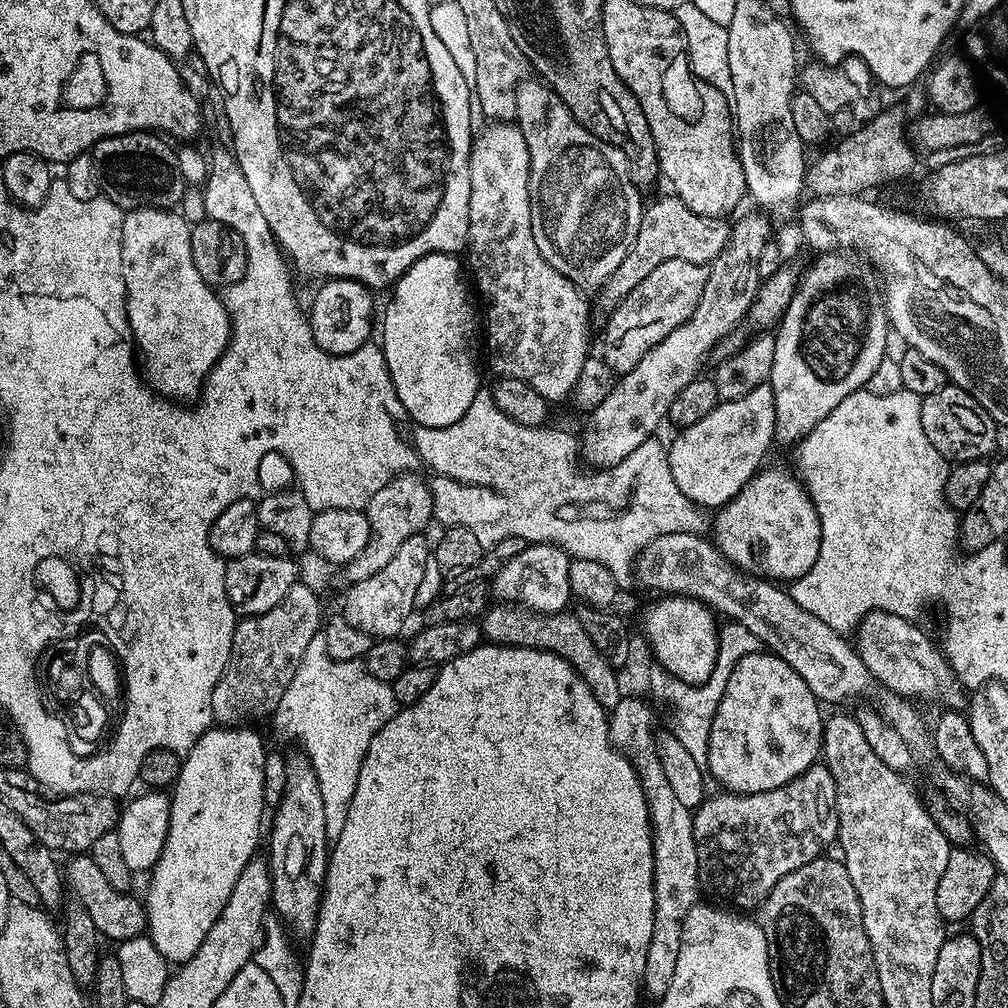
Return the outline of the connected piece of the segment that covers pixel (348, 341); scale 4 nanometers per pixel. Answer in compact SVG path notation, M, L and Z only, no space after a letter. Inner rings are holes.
M335 278L329 279L320 288L320 293L312 300L312 312L310 308L310 319L312 321L312 333L318 342L318 346L324 352L329 352L332 356L347 356L359 353L364 345L369 343L371 334L374 332L374 324L372 328L372 296L365 285L359 280L338 280Z

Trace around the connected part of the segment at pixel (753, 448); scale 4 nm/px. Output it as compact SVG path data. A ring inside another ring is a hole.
M771 383L759 384L742 398L720 401L706 417L675 433L676 438L667 445L667 460L678 490L697 507L716 510L728 504L741 492L749 478L756 475L763 465L763 458L776 434L776 407Z

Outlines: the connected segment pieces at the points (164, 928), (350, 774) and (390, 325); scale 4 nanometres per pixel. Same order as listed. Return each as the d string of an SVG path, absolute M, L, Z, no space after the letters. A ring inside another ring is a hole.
M213 726L209 728L207 732L200 735L198 742L194 742L187 749L180 766L180 772L170 788L171 804L168 837L165 839L161 856L150 871L152 881L148 884L148 900L146 899L146 911L148 913L146 935L148 939L154 942L154 946L158 946L158 954L162 954L165 960L176 966L185 964L190 958L194 958L194 954L198 950L198 946L202 946L206 934L210 934L210 926L214 926L214 922L218 922L230 894L234 894L234 882L238 882L238 874L242 874L242 870L246 870L248 863L257 855L256 847L260 844L260 823L263 822L264 812L266 812L263 790L263 762L266 746L264 746L263 738L252 728L255 727Z
M323 631L314 634L298 662L297 672L276 706L274 719L277 730L286 739L304 743L302 751L314 766L314 774L322 790L329 833L342 830L358 786L362 758L366 758L366 750L374 734L378 734L378 730L382 730L397 711L391 684L368 675L359 660L338 662L330 658Z
M435 252L429 256L418 258L418 262L414 262L414 266L410 266L410 270L406 270L406 274L402 274L391 289L391 292L393 291L392 301L389 302L388 309L384 312L384 325L381 328L379 325L378 328L378 336L380 332L378 346L384 351L386 366L394 382L394 390L398 394L402 406L410 414L412 421L427 428L445 428L454 422L458 422L458 418L462 418L462 414L466 414L466 410L470 410L470 402L474 402L474 398L482 391L480 376L476 373L476 364L472 361L471 354L468 353L472 348L472 343L476 340L476 312L472 309L472 300L468 297L467 286L464 285L464 276L466 280L465 269L464 272L460 269L460 264L456 259L455 255L447 252Z

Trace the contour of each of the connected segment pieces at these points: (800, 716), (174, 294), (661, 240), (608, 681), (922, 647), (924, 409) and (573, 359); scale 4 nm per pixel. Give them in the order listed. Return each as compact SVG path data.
M767 650L746 654L746 658L742 658L738 662L738 666L734 666L734 674L730 674L730 682L726 682L726 694L722 694L722 702L718 702L718 710L714 714L714 722L710 730L710 742L708 743L707 775L715 780L721 789L737 794L765 792L766 790L774 790L778 786L786 786L786 782L798 778L807 768L812 767L821 759L824 746L825 717L820 716L820 708L822 709L821 701L816 699L816 695L810 690L810 686L806 686L806 682L802 682L802 678L798 678L798 670L786 666L786 662L782 662L782 658L778 658Z
M144 207L125 211L122 222L128 321L139 355L144 355L142 372L152 391L173 402L192 402L201 395L212 367L228 348L232 319L217 289L206 283L198 274L198 266L194 266L189 221L184 221L176 210Z
M667 194L661 200L656 200L645 207L644 217L638 226L638 238L634 246L622 258L622 266L606 278L606 282L600 286L599 292L594 296L594 308L603 314L610 314L621 302L662 262L670 262L674 258L682 258L682 262L694 262L708 266L712 263L722 249L727 246L730 224L727 219L715 216L699 216L694 214L675 194Z
M496 602L485 611L479 621L483 639L489 644L511 644L517 648L537 648L543 652L553 652L560 656L579 674L582 682L590 686L594 698L605 710L618 706L622 689L617 669L590 642L590 634L582 626L582 622L571 611L563 612L530 612L523 606L513 606L507 602Z
M889 612L866 614L854 629L854 647L862 658L873 681L889 693L913 702L937 700L945 709L960 710L965 707L966 696L952 666L943 651L919 628L919 623Z
M955 386L939 388L934 394L921 399L920 414L922 430L926 434L926 438L930 438L930 446L934 446L934 450L938 450L938 454L943 456L945 461L982 460L991 457L991 452L996 448L996 431L998 431L996 421L973 396L966 394L966 390Z
M492 122L489 125L489 128L481 136L479 133L472 142L472 153L470 154L470 226L468 227L468 243L466 245L468 260L472 263L471 279L472 276L476 279L476 288L480 291L485 306L488 307L488 356L492 359L492 368L496 374L522 378L522 382L534 386L534 390L538 390L538 394L542 394L542 398L546 401L567 401L575 390L578 374L582 374L582 366L587 362L590 355L590 349L588 349L588 308L590 312L590 304L589 301L588 304L584 301L587 300L585 293L571 284L565 276L558 274L558 270L554 270L554 266L547 264L542 258L542 254L538 254L538 246L534 246L534 234L532 233L534 197L530 190L530 150L526 146L526 138L522 134L522 130L512 122Z

